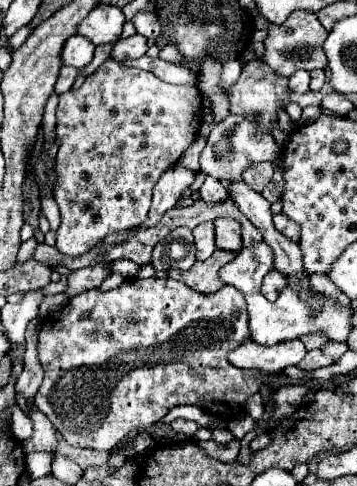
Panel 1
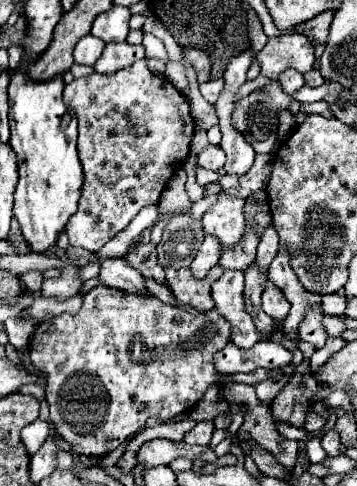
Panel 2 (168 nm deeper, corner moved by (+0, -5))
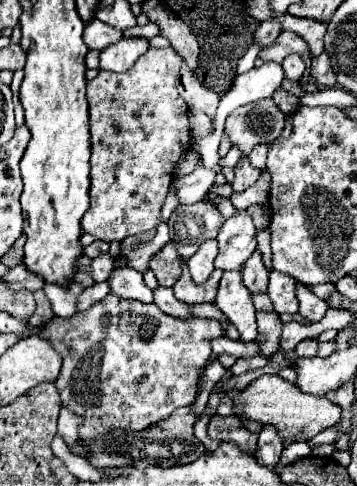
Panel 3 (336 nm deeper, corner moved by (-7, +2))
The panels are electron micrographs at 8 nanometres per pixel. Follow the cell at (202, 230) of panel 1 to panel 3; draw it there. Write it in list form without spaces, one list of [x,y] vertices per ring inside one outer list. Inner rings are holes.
[[[208,239],[204,245],[200,245],[198,253],[188,261],[188,269],[196,283],[204,283],[210,277],[210,273],[214,271],[216,253],[218,253],[218,241]]]

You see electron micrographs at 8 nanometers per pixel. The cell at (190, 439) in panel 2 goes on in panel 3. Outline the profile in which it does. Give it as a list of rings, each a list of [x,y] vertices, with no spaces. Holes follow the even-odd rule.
[[[214,415],[210,425],[208,425],[208,437],[214,441],[228,441],[238,445],[240,451],[254,455],[256,453],[256,445],[258,445],[258,433],[248,431],[242,421],[234,415],[230,417],[220,417]]]

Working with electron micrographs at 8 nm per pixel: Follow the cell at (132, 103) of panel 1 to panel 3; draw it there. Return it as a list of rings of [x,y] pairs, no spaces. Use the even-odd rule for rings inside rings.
[[[168,45],[164,49],[148,49],[128,71],[124,73],[112,73],[112,71],[100,71],[96,79],[88,81],[88,89],[86,89],[86,97],[90,103],[90,135],[92,135],[92,157],[90,157],[90,209],[84,213],[82,219],[82,229],[90,235],[94,235],[96,239],[102,241],[122,241],[126,237],[132,235],[140,235],[146,233],[150,229],[154,229],[160,223],[160,209],[164,205],[164,199],[168,195],[168,187],[174,179],[174,165],[180,159],[180,155],[190,147],[190,127],[188,127],[188,105],[184,103],[184,99],[180,97],[178,89],[176,89],[176,77],[178,71],[182,67],[182,57]]]

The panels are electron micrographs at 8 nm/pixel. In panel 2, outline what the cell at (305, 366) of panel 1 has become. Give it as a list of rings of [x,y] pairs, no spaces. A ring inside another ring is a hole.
[[[303,360],[291,380],[285,384],[285,388],[275,396],[275,400],[271,402],[271,410],[275,412],[275,416],[295,428],[303,426],[303,418],[305,418],[305,400],[303,398],[303,378],[305,374],[309,374],[309,360]]]

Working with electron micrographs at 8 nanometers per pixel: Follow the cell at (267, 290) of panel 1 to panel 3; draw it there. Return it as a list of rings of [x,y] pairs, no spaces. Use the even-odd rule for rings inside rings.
[[[270,271],[268,295],[274,303],[276,313],[296,313],[298,311],[296,281],[292,281],[292,277],[288,277],[280,271]]]

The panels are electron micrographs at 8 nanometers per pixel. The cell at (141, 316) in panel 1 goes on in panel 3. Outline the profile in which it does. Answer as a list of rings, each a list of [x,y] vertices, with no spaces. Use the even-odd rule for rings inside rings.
[[[106,295],[102,301],[98,301],[94,307],[90,307],[88,311],[82,311],[82,313],[76,313],[74,317],[70,319],[54,319],[52,323],[48,323],[48,327],[42,331],[40,337],[48,337],[52,341],[52,347],[62,355],[64,359],[64,365],[62,365],[62,373],[56,381],[56,387],[58,387],[58,393],[62,397],[62,403],[72,411],[72,413],[78,413],[78,415],[84,415],[84,423],[80,427],[80,437],[84,441],[90,441],[106,431],[112,431],[112,429],[124,429],[124,431],[144,431],[146,427],[154,425],[156,421],[168,417],[174,409],[178,407],[184,407],[184,405],[190,405],[194,403],[196,399],[196,393],[198,393],[198,379],[200,379],[200,373],[204,371],[204,367],[208,365],[210,357],[212,357],[212,351],[210,351],[210,343],[214,337],[220,337],[222,335],[222,327],[216,319],[192,319],[192,321],[180,321],[178,317],[168,317],[166,313],[160,313],[160,309],[150,303],[140,303],[136,299],[122,299],[118,295]]]

